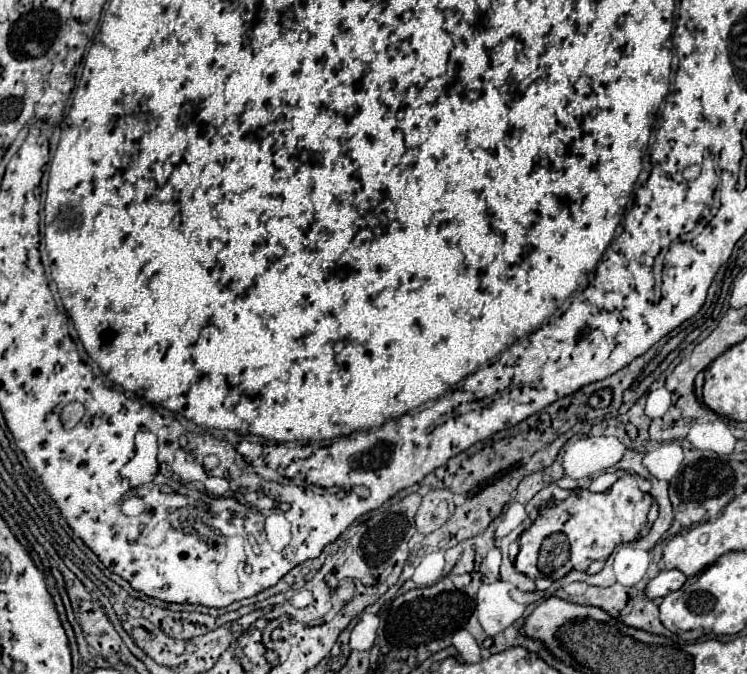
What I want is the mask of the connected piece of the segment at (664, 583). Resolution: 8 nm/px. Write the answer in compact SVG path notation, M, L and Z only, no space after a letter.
M663 570L659 572L649 584L647 584L647 598L649 600L659 600L665 598L667 594L679 590L685 584L687 576L683 576L679 570Z

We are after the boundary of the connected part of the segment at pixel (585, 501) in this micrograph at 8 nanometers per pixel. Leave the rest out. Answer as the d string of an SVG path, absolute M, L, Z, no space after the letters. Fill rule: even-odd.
M631 474L621 476L609 490L601 494L593 494L589 490L575 490L573 496L575 502L573 498L545 502L539 508L537 520L531 524L531 528L523 532L523 534L545 534L545 538L549 538L549 534L565 530L565 536L569 538L569 562L565 562L561 570L553 570L557 578L563 578L565 570L585 572L591 562L595 560L605 562L617 544L637 540L647 524L647 512L653 504L651 494L641 492Z

